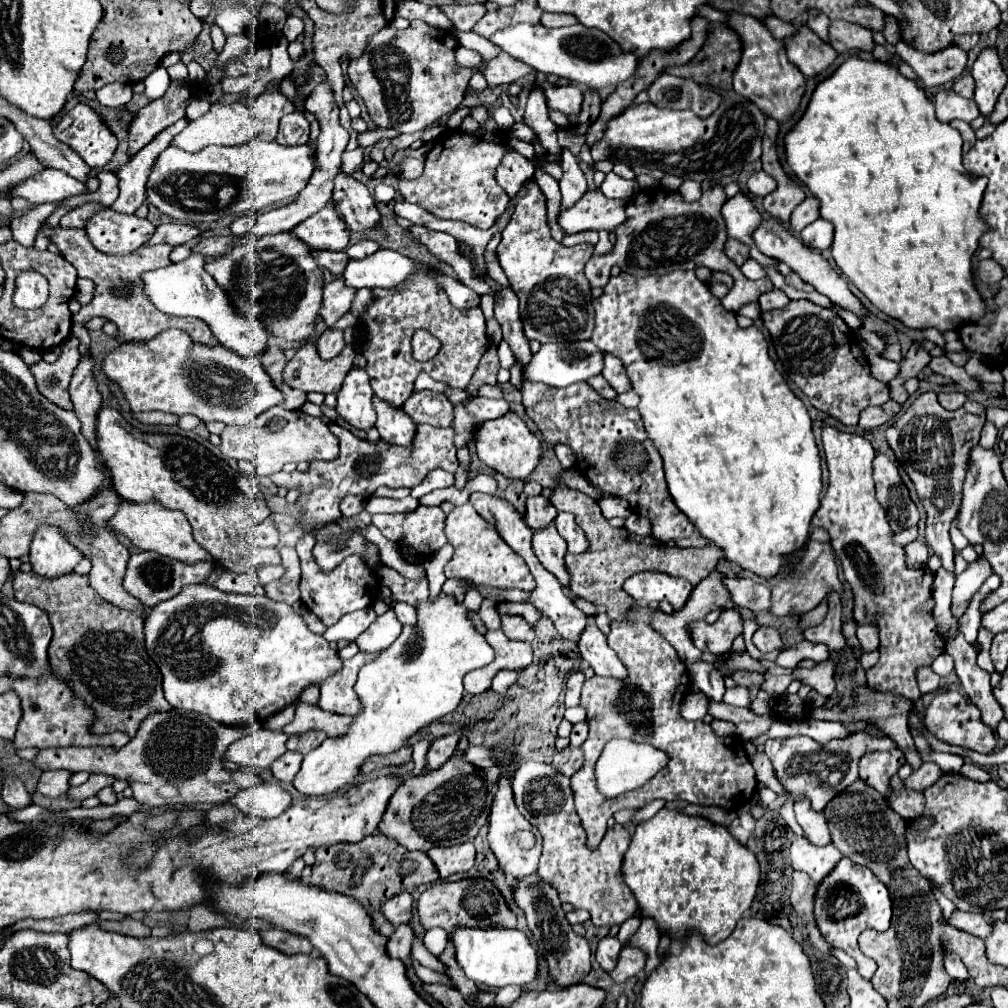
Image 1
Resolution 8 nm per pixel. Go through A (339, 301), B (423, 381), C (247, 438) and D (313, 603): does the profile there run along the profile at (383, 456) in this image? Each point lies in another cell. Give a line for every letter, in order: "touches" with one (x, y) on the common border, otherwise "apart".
A: apart
B: apart
C: touches (338, 447)
D: touches (301, 538)

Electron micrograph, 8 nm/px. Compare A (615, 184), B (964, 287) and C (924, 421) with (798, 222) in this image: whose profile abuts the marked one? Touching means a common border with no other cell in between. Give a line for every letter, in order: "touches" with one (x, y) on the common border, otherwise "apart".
A: apart
B: touches (818, 205)
C: apart

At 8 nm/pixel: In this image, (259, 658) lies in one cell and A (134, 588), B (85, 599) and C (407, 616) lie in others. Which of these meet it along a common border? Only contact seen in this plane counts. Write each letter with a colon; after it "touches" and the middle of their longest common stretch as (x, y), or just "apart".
A: touches (174, 595)
B: touches (156, 664)
C: apart

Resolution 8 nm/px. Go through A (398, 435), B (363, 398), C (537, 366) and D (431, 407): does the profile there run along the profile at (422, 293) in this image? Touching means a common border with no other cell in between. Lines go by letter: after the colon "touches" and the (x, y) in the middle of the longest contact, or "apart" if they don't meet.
A: touches (387, 400)
B: touches (369, 380)
C: apart
D: touches (406, 399)

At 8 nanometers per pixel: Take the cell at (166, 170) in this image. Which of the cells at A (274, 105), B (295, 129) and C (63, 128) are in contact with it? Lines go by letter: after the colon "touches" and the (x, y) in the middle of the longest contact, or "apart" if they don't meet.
A: touches (221, 145)
B: touches (290, 145)
C: apart

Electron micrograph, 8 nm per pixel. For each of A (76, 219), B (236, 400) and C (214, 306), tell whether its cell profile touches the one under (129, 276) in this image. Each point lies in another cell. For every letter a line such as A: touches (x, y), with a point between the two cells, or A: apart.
A: touches (70, 227)
B: touches (170, 329)
C: touches (168, 313)

